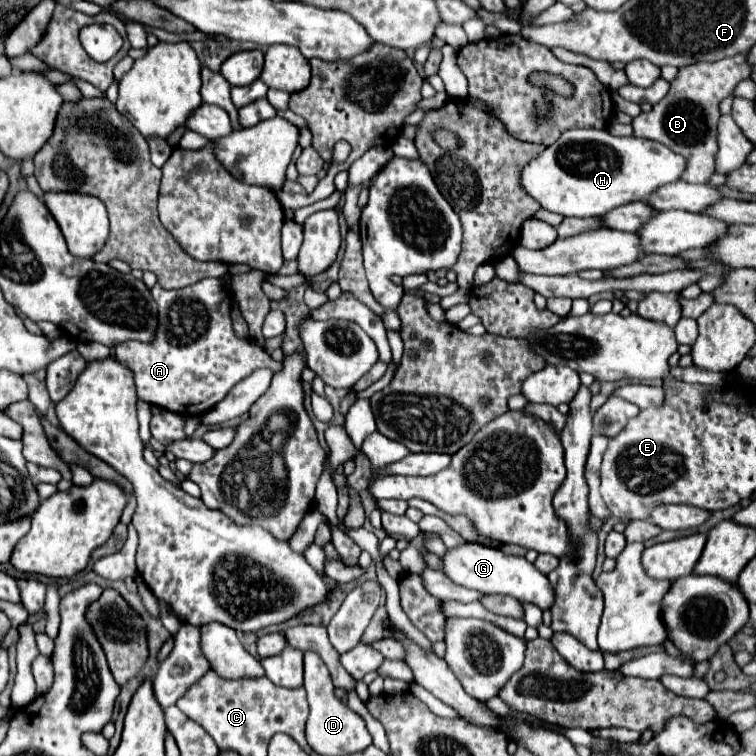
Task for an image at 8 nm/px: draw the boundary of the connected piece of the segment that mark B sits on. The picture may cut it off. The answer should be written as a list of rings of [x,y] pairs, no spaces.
[[[748,53],[734,55],[732,59],[720,59],[716,63],[692,63],[692,67],[680,67],[676,79],[670,83],[668,95],[652,107],[650,113],[640,113],[634,121],[634,135],[658,141],[672,151],[688,159],[688,167],[682,175],[688,183],[706,183],[716,171],[718,153],[718,119],[720,101],[734,93],[736,85],[752,75]]]

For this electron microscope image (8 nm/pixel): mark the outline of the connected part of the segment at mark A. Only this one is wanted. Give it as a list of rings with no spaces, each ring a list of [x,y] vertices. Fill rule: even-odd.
[[[202,279],[184,289],[162,289],[154,285],[152,297],[158,303],[158,331],[152,343],[128,341],[116,347],[116,357],[126,363],[134,371],[134,381],[138,389],[138,397],[150,405],[158,405],[162,409],[180,413],[180,415],[198,415],[210,411],[216,403],[220,403],[230,389],[248,377],[252,371],[260,367],[268,367],[272,371],[280,371],[282,363],[274,361],[260,345],[256,345],[248,337],[238,337],[232,327],[232,291],[224,285],[222,279]]]

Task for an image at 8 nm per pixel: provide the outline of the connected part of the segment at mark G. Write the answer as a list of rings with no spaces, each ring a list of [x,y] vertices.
[[[466,543],[462,547],[448,551],[444,555],[444,575],[448,575],[454,583],[464,585],[468,589],[478,589],[482,593],[502,593],[532,605],[534,605],[534,595],[524,595],[524,593],[536,593],[536,607],[540,607],[542,611],[552,609],[552,585],[548,583],[548,577],[536,571],[534,563],[530,563],[526,557],[506,555],[496,547]]]

